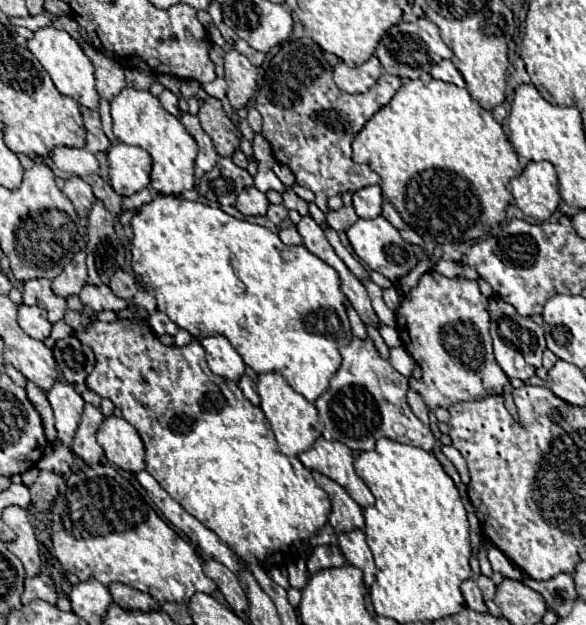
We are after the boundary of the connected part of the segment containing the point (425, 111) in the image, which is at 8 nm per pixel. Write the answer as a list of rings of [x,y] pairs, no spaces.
[[[421,79],[415,81],[405,81],[401,85],[401,89],[393,95],[393,99],[381,107],[369,121],[367,125],[361,129],[361,133],[355,137],[353,141],[353,161],[355,163],[365,163],[369,165],[379,177],[381,177],[381,191],[383,195],[395,205],[395,209],[399,211],[399,215],[403,217],[403,221],[415,229],[421,237],[431,237],[435,243],[443,245],[443,243],[463,243],[463,241],[471,241],[471,239],[479,239],[483,237],[493,225],[505,221],[505,209],[511,203],[511,193],[509,193],[509,181],[513,177],[517,177],[523,169],[519,165],[517,153],[513,149],[513,145],[509,143],[505,131],[501,129],[501,125],[491,117],[491,113],[487,109],[483,109],[477,101],[471,99],[471,95],[467,93],[467,89],[461,89],[453,83],[445,83],[445,81],[435,81],[431,79],[429,83],[423,83]]]

